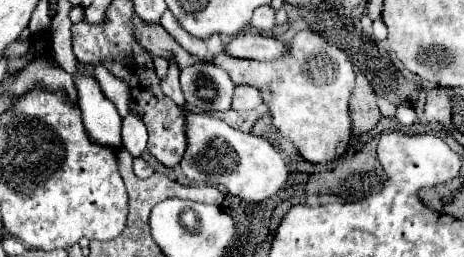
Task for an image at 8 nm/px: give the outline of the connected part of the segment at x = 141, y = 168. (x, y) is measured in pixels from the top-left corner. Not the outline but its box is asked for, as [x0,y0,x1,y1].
[133,156,155,178]

